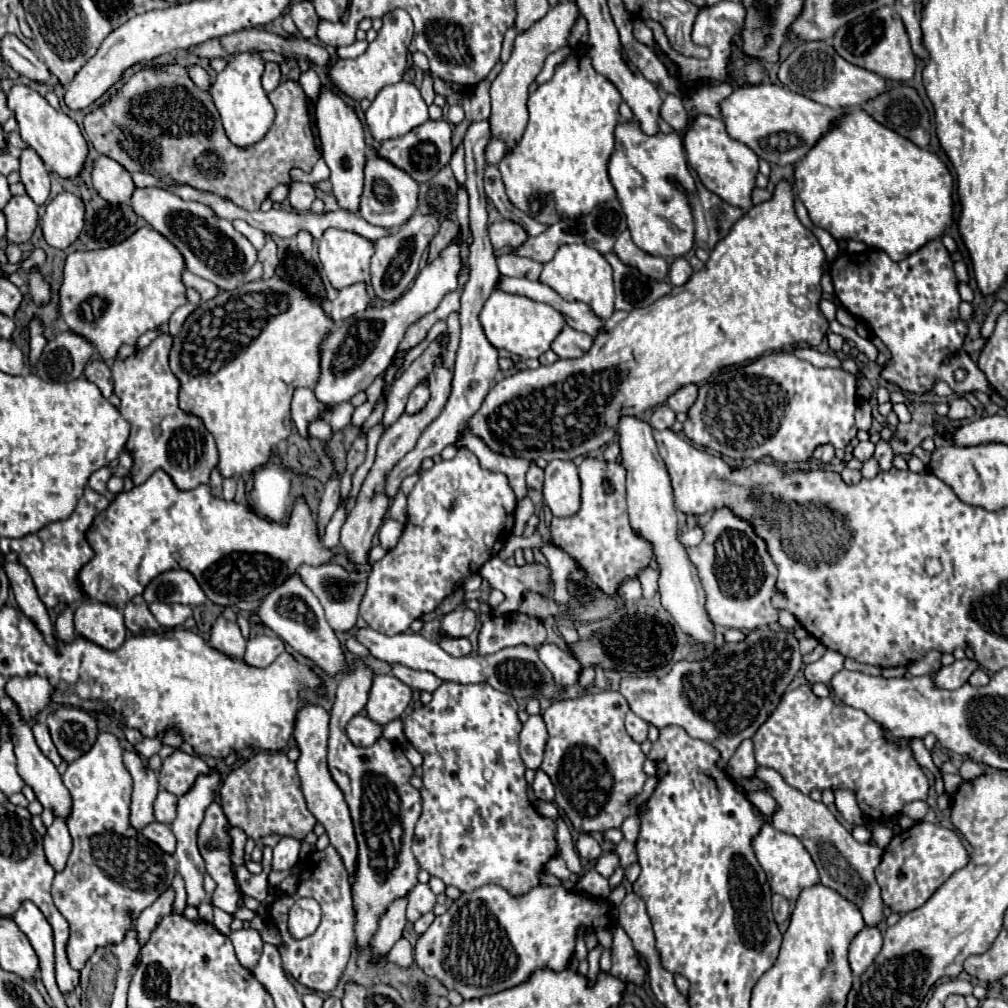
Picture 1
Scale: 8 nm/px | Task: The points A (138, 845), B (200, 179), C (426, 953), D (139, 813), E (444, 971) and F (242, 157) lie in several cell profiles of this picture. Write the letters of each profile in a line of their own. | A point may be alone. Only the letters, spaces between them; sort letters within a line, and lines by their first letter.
A
B F
C E
D

